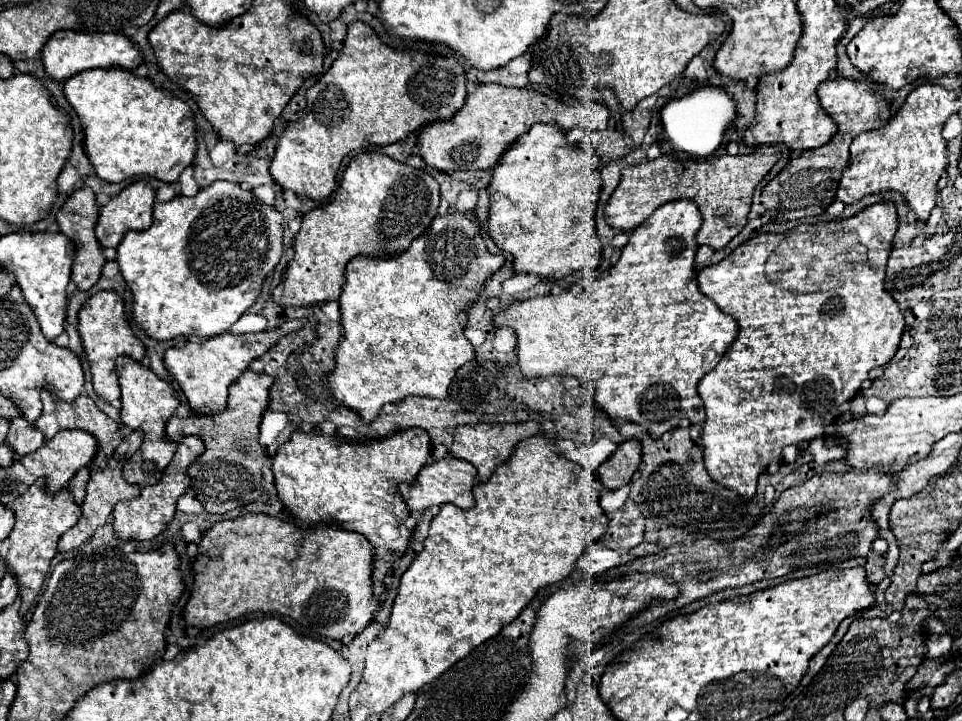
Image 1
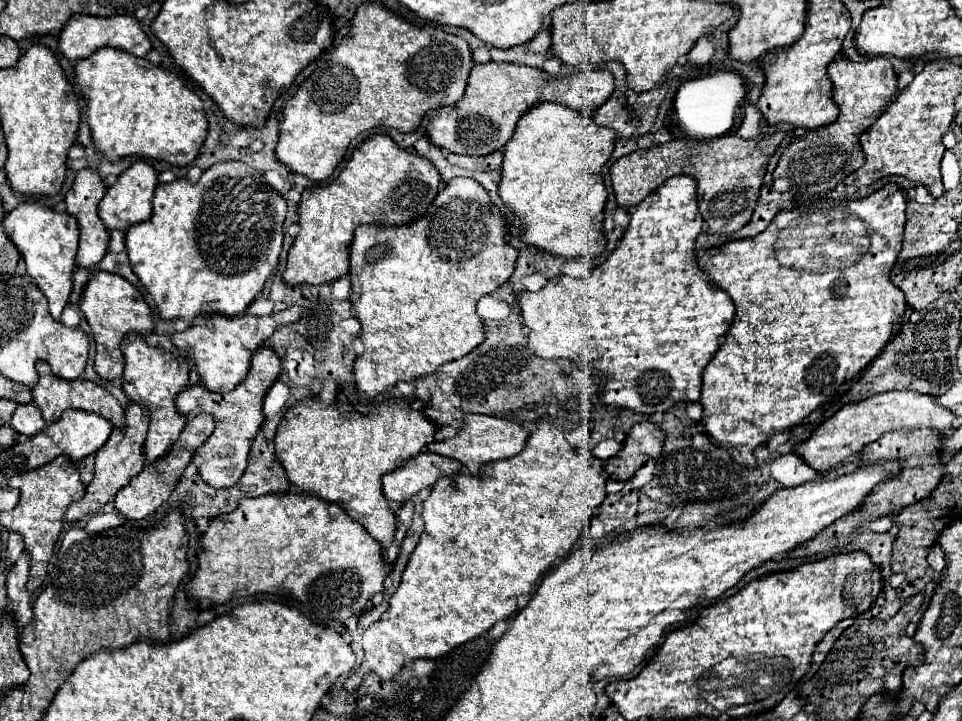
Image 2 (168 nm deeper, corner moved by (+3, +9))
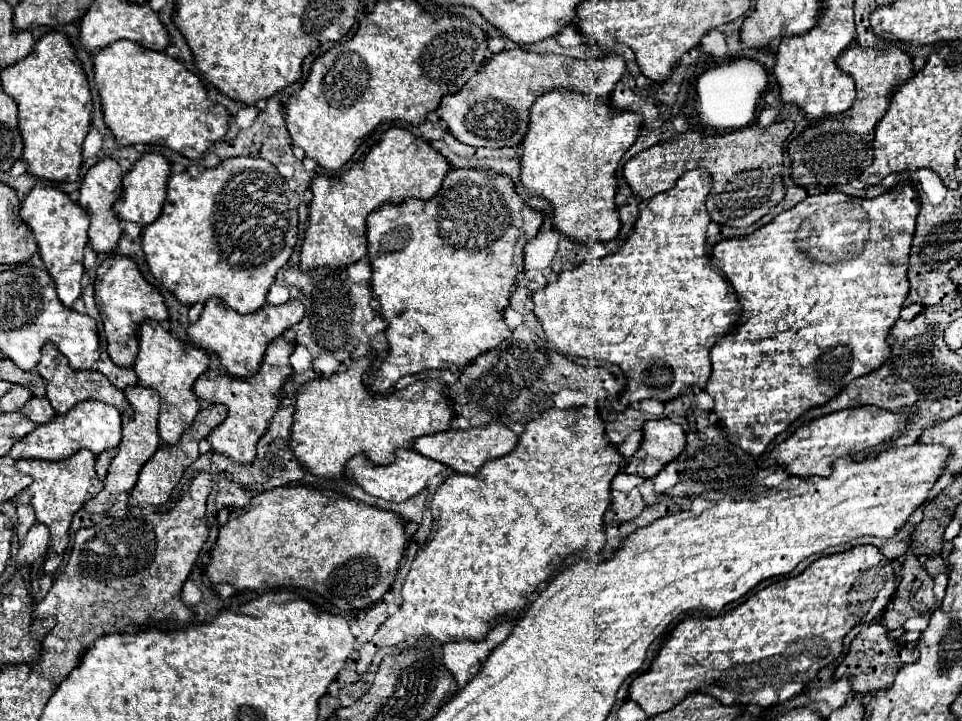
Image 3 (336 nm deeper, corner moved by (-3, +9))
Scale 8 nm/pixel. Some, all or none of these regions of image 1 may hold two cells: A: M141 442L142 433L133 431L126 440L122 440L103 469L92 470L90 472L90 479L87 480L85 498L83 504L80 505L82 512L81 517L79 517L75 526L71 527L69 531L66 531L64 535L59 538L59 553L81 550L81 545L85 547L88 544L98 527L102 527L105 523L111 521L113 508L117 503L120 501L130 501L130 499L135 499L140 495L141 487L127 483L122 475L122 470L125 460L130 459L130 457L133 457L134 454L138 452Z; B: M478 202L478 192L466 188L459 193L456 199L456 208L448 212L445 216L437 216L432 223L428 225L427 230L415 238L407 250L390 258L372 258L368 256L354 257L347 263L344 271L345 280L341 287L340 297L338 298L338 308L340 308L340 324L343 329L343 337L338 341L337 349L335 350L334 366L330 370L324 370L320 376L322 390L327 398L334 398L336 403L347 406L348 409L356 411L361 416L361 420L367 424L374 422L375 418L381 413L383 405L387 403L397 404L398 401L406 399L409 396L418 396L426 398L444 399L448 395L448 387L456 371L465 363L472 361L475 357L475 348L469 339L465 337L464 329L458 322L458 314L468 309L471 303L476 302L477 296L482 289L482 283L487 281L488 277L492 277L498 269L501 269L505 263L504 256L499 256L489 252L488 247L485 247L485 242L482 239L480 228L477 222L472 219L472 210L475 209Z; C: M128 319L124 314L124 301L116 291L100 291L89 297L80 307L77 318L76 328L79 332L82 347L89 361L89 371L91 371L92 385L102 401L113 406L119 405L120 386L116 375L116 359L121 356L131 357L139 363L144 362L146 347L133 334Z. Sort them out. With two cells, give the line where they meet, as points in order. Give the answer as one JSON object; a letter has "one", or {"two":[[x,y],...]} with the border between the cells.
{"A":"one","B":"one","C":"one"}

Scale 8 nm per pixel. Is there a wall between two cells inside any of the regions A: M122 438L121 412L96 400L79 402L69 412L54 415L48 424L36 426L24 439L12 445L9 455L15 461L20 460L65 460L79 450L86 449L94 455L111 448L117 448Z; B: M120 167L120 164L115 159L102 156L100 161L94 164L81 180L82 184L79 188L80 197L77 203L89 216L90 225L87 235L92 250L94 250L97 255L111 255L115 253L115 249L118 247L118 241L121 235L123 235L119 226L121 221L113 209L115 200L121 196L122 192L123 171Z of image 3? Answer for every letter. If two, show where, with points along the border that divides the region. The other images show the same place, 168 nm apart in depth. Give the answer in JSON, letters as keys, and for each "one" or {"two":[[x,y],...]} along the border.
{"A":"one","B":"one"}

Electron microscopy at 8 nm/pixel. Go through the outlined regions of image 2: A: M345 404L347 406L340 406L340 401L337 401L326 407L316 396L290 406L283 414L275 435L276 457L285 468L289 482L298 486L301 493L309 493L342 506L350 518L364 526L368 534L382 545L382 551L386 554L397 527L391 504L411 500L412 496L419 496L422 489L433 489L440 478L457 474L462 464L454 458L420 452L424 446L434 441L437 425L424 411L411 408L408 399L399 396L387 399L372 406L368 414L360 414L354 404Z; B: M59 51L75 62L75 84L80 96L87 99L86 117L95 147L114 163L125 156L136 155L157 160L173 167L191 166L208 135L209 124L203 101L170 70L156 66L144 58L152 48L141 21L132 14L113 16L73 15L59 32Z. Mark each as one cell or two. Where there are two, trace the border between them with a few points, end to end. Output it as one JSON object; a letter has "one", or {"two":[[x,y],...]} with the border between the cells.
{"A":{"two":[[419,452],[412,455],[380,479],[381,494],[390,504]]},"B":{"two":[[143,57],[136,56],[112,45],[106,45],[75,62]]}}

